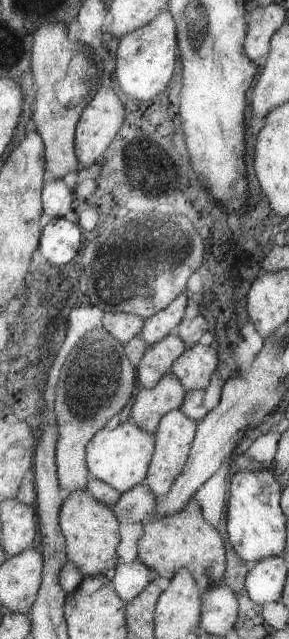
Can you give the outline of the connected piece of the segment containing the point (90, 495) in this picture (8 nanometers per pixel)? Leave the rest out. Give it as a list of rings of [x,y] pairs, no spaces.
[[[101,480],[87,482],[87,488],[77,494],[67,494],[63,500],[61,510],[61,528],[65,536],[65,554],[67,562],[73,562],[73,566],[83,574],[83,578],[97,578],[97,576],[109,576],[117,566],[115,546],[119,542],[117,526],[119,520],[115,518],[115,512],[111,510],[117,500],[119,492],[111,488],[109,484]]]

